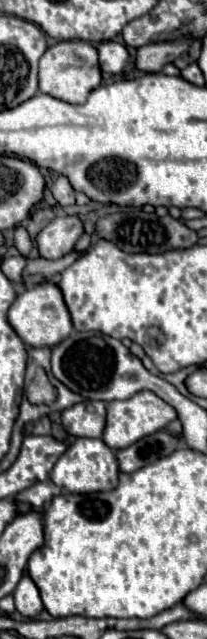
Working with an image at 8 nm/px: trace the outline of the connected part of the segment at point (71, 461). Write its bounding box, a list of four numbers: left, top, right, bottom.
[51,439,119,493]

